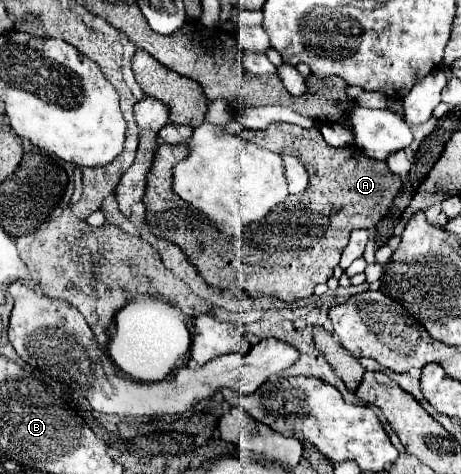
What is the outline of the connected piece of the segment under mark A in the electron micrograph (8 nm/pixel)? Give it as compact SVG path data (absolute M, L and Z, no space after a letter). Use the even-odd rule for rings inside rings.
M273 123L271 127L263 131L253 131L253 129L243 129L239 133L241 139L261 145L279 155L293 155L297 157L303 167L307 169L309 184L301 195L289 195L285 203L279 203L275 207L275 217L277 223L251 223L245 231L243 237L227 237L223 235L215 225L209 225L205 215L191 207L189 203L183 203L173 191L173 167L183 161L189 155L189 145L159 145L155 153L155 161L151 167L151 173L147 175L147 189L143 195L143 203L147 207L147 223L153 235L173 241L175 245L181 247L181 251L189 257L189 261L201 271L203 279L219 289L229 289L229 291L245 291L251 297L261 297L261 295L273 295L283 301L291 301L293 297L309 297L313 295L313 287L317 283L325 283L331 275L333 269L337 267L341 253L347 245L347 237L353 229L369 229L375 227L381 217L389 211L393 197L401 189L401 179L393 173L387 171L383 161L377 161L365 155L356 146L345 147L345 149L335 149L325 143L321 137L319 129L301 129L297 125L289 123Z

